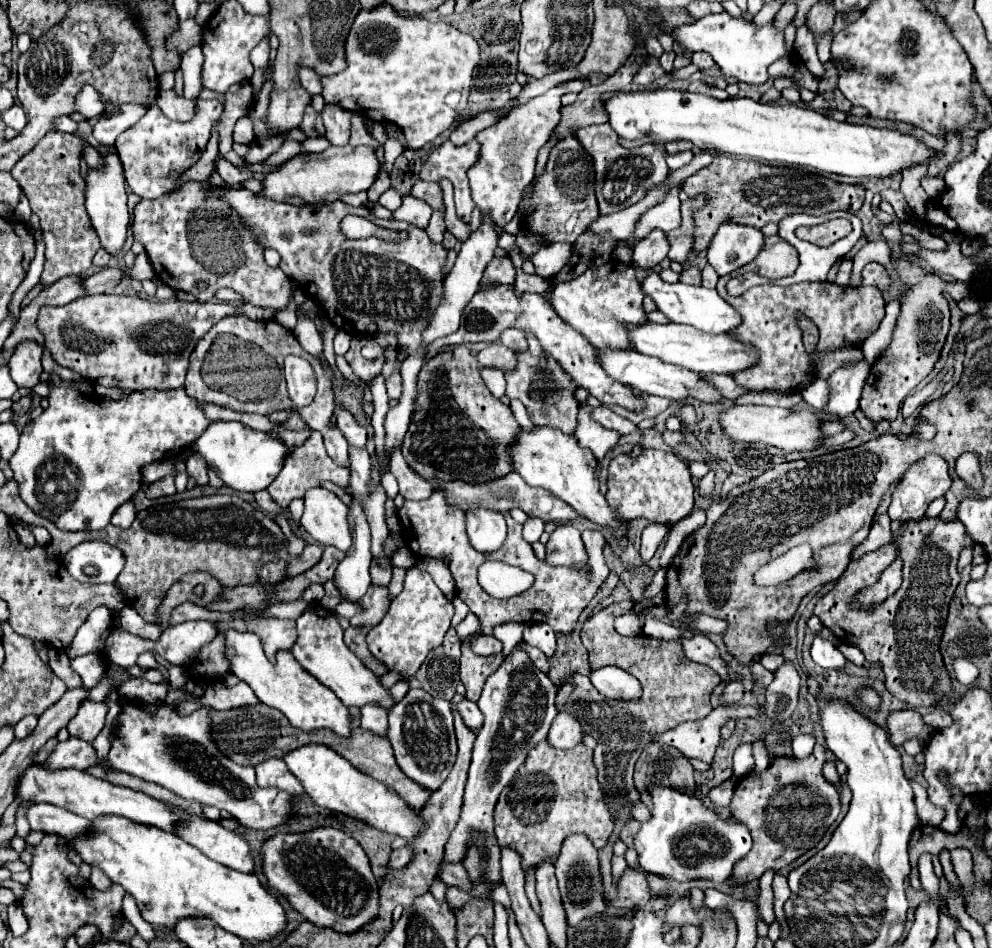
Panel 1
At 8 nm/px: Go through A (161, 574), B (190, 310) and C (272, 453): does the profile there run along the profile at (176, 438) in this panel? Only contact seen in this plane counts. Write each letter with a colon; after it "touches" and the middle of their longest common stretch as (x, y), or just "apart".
A: touches (79, 529)
B: touches (156, 389)
C: touches (200, 433)

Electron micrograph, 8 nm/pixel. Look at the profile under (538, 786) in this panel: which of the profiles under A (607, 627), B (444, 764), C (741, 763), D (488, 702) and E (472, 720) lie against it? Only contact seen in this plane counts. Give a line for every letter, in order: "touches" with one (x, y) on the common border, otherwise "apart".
A: touches (602, 799)
B: apart
C: apart
D: touches (510, 782)
E: apart

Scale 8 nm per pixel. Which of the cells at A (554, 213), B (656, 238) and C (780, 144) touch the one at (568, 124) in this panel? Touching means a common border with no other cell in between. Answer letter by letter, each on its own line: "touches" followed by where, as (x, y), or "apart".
A: touches (566, 137)
B: apart
C: touches (604, 112)

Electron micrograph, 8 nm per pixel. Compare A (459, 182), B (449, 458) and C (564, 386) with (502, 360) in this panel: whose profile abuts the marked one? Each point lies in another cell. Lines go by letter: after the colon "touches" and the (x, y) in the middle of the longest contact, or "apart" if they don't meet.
A: apart
B: touches (477, 360)
C: touches (516, 365)

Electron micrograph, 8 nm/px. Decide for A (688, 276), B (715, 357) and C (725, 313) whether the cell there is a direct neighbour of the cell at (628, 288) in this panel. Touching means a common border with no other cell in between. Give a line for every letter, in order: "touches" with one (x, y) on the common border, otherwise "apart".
A: apart
B: touches (627, 332)
C: touches (640, 289)

